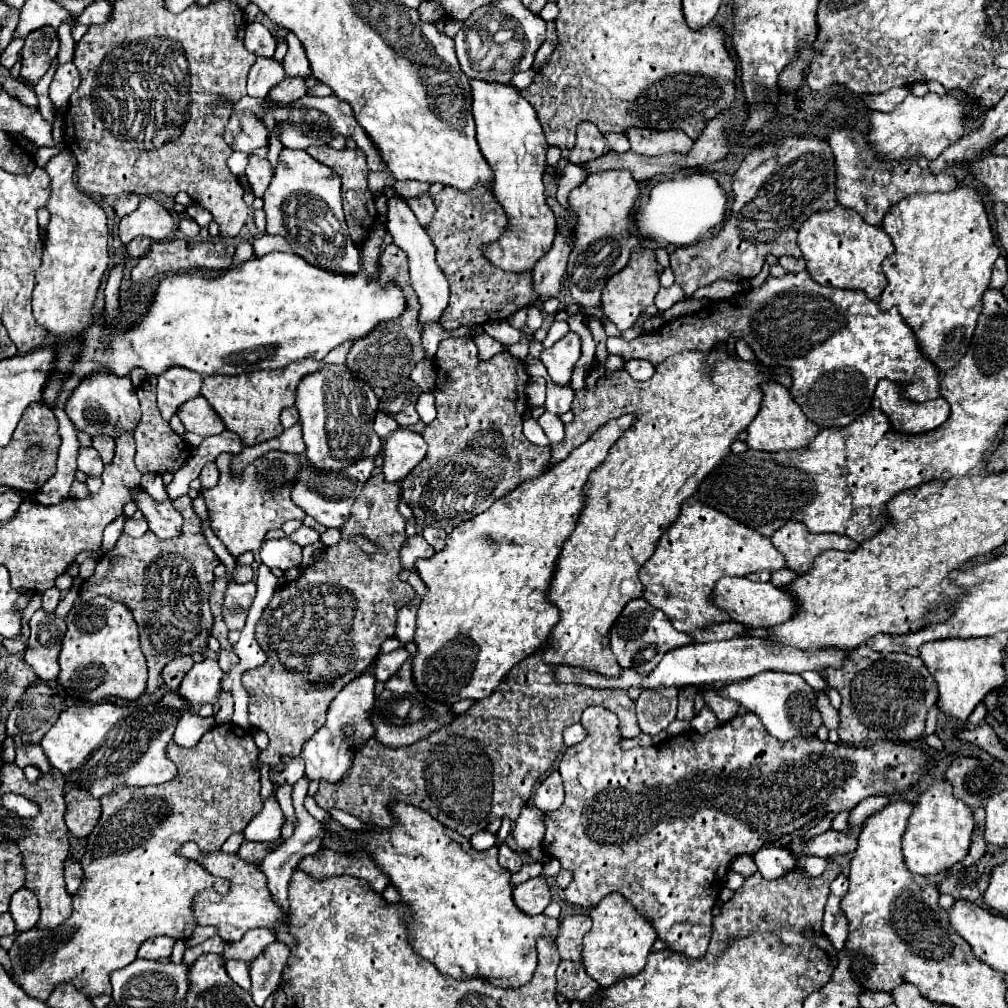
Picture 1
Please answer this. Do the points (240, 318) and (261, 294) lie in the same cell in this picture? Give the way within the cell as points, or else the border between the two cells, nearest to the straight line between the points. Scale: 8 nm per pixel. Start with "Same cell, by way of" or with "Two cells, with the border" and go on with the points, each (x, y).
Same cell, by way of (248, 303)

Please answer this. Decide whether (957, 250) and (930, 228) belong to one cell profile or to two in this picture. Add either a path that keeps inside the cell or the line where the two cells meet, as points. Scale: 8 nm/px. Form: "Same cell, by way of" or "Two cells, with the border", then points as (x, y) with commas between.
Same cell, by way of (943, 240)

